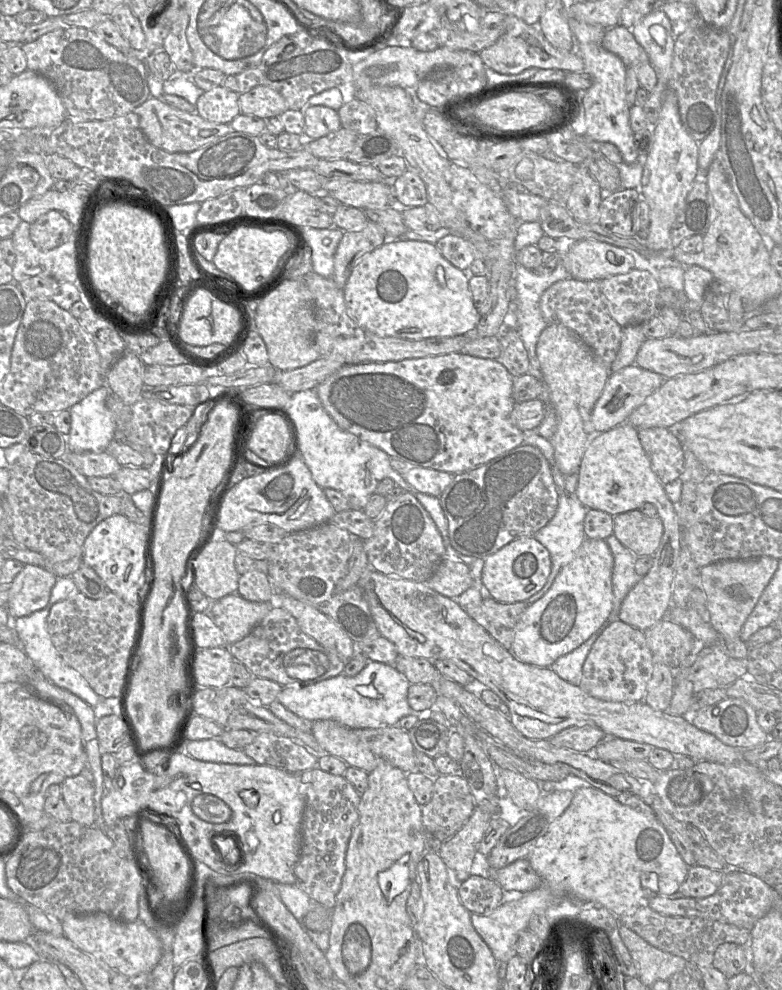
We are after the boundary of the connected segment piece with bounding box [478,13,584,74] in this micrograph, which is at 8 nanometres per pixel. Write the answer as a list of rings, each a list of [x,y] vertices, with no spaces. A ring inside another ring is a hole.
[[[507,13],[504,34],[493,45],[484,48],[478,54],[486,67],[501,74],[518,74],[527,68],[584,71],[584,61],[578,52],[555,48],[545,38],[538,25],[529,25],[512,13]]]

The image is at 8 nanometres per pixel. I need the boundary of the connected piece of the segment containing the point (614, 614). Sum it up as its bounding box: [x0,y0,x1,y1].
[605,534,641,623]

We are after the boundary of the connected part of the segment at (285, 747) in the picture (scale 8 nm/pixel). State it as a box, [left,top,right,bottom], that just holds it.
[243,733,318,774]

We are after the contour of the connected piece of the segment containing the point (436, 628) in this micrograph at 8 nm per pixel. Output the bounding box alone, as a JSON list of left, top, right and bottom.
[357,561,748,763]

